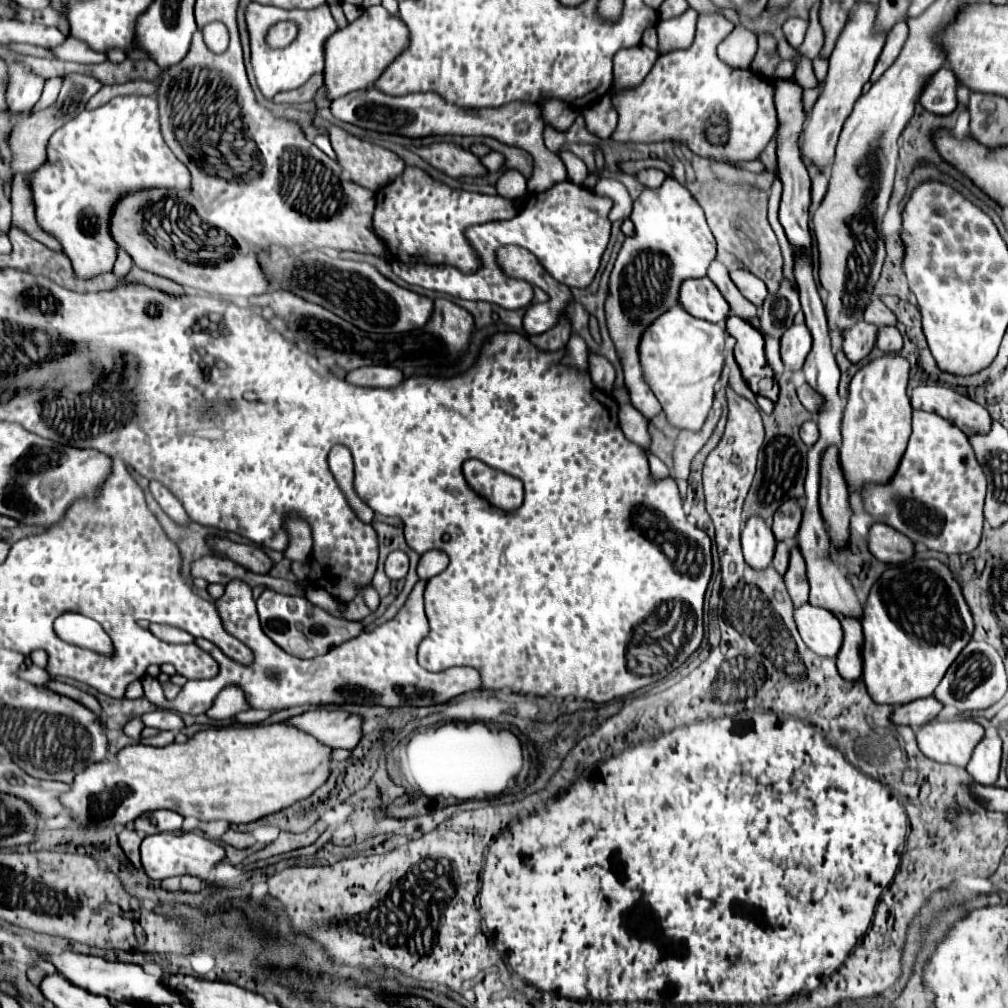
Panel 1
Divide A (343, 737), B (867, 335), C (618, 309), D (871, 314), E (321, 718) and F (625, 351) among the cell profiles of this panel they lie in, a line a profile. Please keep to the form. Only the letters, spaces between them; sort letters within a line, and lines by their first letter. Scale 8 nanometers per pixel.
A E
B
C F
D

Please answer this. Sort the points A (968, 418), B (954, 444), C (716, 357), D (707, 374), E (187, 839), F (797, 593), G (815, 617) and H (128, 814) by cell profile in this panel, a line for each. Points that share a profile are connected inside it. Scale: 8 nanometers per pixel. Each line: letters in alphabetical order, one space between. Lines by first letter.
A
B
C D
E
F
G
H

